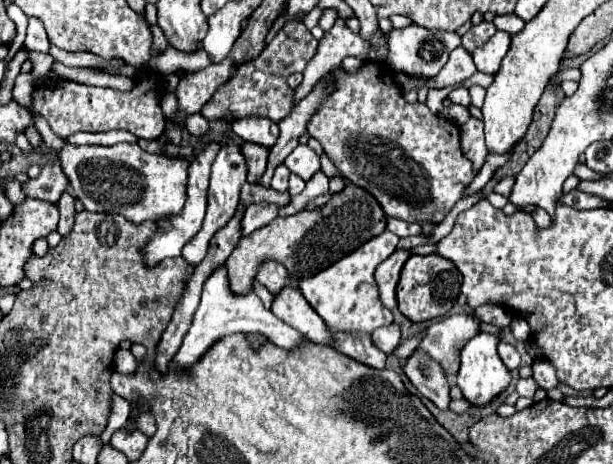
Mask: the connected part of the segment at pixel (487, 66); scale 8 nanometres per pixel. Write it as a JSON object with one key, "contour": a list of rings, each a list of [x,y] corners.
{"contour":[[[498,31],[484,47],[472,53],[476,69],[482,73],[496,75],[500,69],[500,61],[504,59],[504,53],[508,53],[508,49],[510,49],[510,33]]]}

